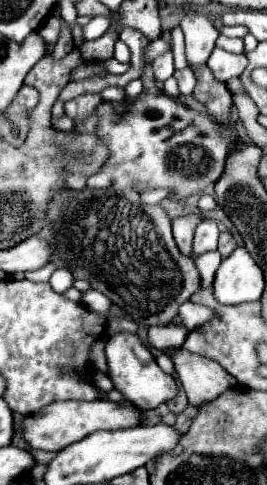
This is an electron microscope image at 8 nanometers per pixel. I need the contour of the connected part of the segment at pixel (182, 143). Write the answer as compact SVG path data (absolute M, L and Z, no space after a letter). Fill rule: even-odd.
M144 90L136 98L126 96L122 102L98 104L86 120L74 122L74 130L76 130L76 134L96 134L100 138L100 142L108 148L108 158L104 160L104 166L100 166L98 172L88 176L86 186L116 188L116 190L134 188L138 192L144 188L152 188L152 190L166 188L166 190L170 190L170 196L176 200L188 200L192 196L198 196L200 192L204 192L210 184L216 184L218 176L222 176L222 172L224 172L226 158L246 144L242 138L234 136L226 126L222 126L214 118L210 118L210 114L200 114L192 108L186 108L186 106L178 104L176 100L164 96L164 92L148 92L148 90ZM192 116L198 116L194 120L196 124L190 124Z

